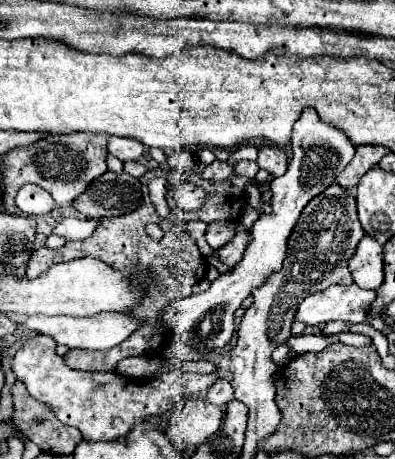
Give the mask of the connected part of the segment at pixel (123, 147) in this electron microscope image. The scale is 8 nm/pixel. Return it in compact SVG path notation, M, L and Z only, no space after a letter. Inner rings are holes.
M110 136L110 140L108 140L108 152L112 156L120 158L122 162L128 162L128 160L138 160L146 152L146 148L138 140Z

